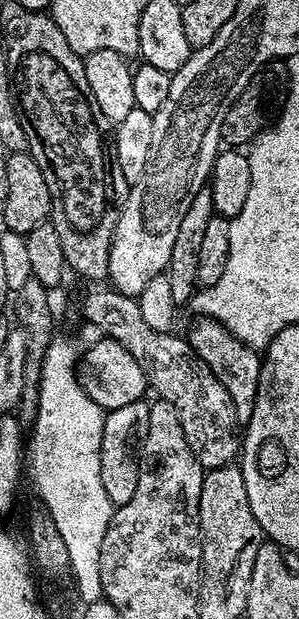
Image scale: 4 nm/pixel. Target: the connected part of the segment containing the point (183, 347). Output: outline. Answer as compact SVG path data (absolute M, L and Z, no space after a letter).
M116 290L108 291L93 292L82 302L84 323L97 324L102 337L119 342L119 346L139 362L148 387L152 391L154 388L160 399L175 406L187 446L191 446L202 468L221 468L224 464L234 463L243 447L243 436L237 423L237 408L223 382L219 382L207 362L195 354L184 335L175 336L172 331L160 333L151 329L134 297Z

